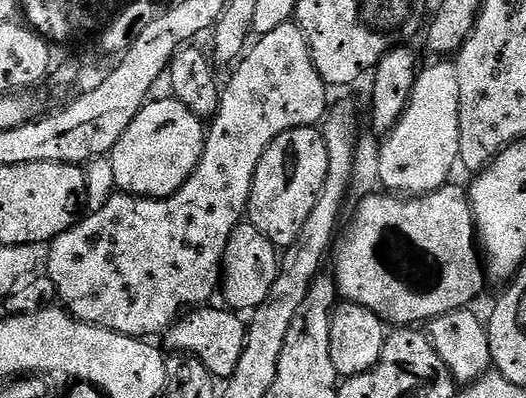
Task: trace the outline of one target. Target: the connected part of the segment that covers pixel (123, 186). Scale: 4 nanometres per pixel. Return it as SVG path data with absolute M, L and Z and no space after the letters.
M174 97L155 99L143 104L133 117L129 129L121 133L121 141L111 150L115 186L124 195L140 195L143 199L164 199L181 189L197 169L203 156L204 120L197 118Z

